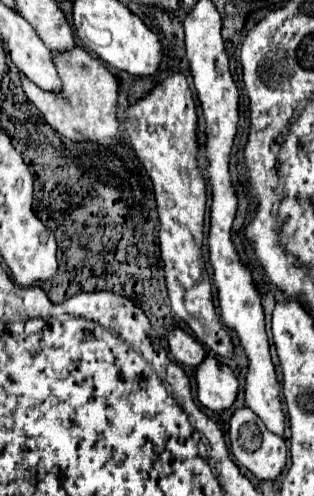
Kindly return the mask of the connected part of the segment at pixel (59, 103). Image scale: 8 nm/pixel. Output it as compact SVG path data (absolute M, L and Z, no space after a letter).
M76 46L68 52L52 52L54 66L62 80L60 92L46 92L28 80L20 72L22 88L28 100L40 110L44 120L68 140L92 140L100 144L112 144L118 136L118 118L116 118L116 98L118 98L118 80L108 72L102 60L90 56L84 48Z

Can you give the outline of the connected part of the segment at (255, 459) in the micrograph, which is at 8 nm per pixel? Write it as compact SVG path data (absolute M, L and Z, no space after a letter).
M246 406L236 408L230 418L230 448L232 456L240 466L250 470L258 480L274 480L284 470L286 464L286 442L282 436L272 434L264 422Z

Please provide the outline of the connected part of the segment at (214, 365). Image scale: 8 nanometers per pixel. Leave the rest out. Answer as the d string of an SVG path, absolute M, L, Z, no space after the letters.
M208 356L196 368L196 394L202 406L212 412L222 412L234 404L238 380L226 364Z

